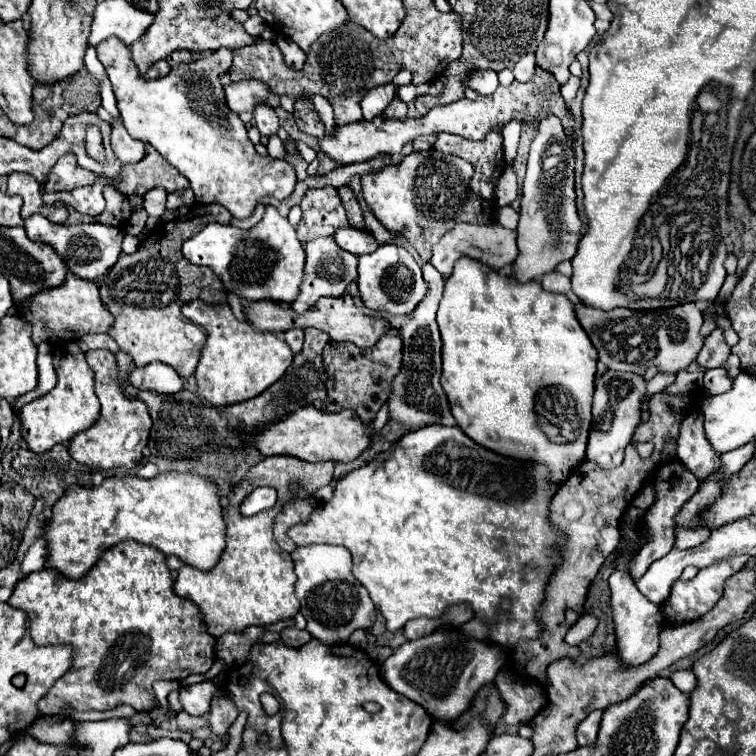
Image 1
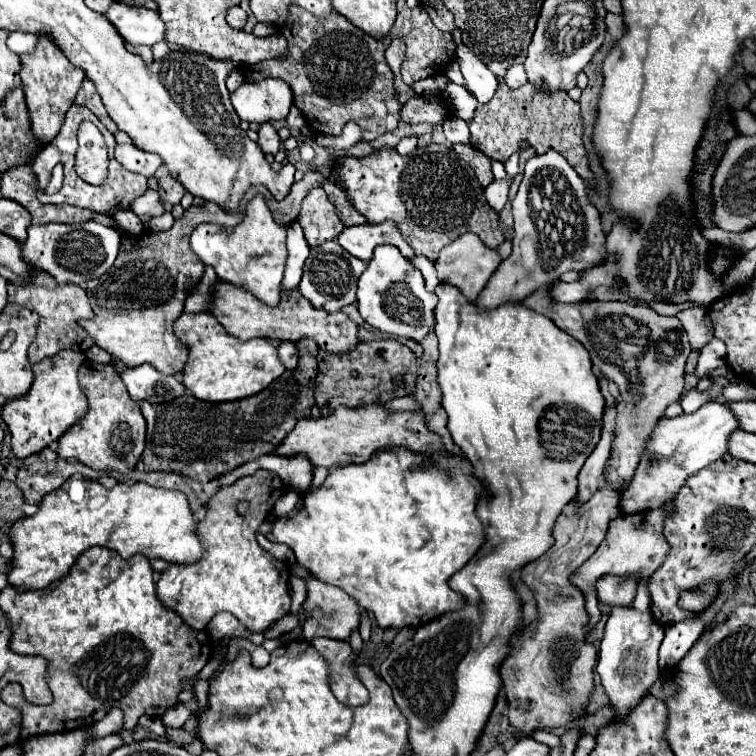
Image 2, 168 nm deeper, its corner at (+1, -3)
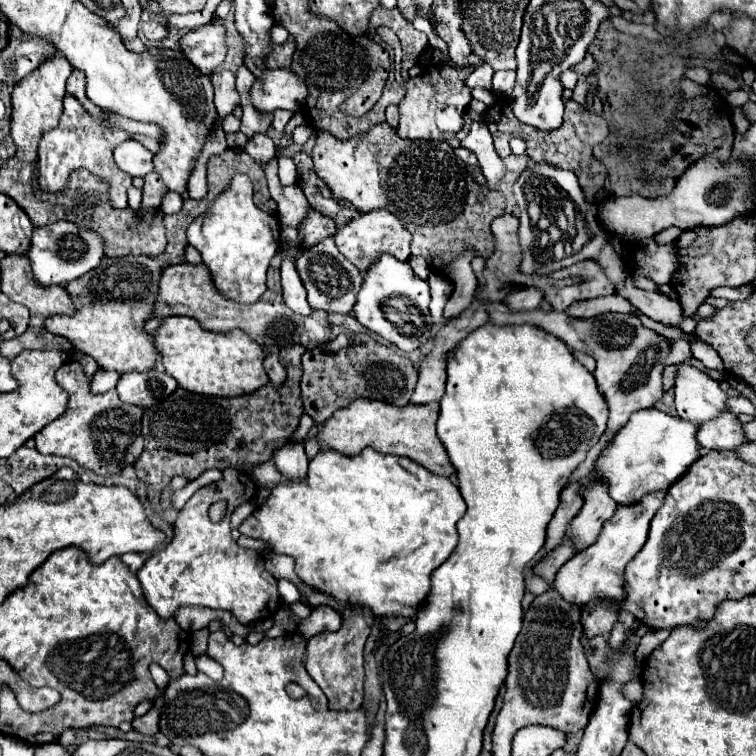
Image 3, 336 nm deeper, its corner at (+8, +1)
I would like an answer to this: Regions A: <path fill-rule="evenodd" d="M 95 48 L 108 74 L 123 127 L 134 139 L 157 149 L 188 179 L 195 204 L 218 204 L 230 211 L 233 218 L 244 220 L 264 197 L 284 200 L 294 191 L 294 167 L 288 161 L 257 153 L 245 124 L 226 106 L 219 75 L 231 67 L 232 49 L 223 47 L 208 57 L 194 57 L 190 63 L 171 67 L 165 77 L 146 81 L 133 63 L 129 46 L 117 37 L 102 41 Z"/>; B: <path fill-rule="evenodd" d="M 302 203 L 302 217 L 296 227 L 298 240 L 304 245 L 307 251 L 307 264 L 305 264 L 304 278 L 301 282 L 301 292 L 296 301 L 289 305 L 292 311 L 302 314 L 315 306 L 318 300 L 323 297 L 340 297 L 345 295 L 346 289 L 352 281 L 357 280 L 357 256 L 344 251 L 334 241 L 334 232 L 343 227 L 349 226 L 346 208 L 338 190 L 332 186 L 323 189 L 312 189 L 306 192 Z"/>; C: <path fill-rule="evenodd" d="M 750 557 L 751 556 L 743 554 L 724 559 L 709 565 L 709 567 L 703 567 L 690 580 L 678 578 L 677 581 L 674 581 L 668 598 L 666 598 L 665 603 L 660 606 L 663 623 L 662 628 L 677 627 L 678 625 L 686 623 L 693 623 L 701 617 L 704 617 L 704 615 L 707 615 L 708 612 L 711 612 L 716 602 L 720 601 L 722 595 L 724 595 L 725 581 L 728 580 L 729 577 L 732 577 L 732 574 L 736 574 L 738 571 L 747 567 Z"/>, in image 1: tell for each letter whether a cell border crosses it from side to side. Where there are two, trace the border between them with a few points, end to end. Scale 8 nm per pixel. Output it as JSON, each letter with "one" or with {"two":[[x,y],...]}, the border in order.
{"A":"one","B":{"two":[[332,236],[317,236],[303,244]]},"C":"one"}

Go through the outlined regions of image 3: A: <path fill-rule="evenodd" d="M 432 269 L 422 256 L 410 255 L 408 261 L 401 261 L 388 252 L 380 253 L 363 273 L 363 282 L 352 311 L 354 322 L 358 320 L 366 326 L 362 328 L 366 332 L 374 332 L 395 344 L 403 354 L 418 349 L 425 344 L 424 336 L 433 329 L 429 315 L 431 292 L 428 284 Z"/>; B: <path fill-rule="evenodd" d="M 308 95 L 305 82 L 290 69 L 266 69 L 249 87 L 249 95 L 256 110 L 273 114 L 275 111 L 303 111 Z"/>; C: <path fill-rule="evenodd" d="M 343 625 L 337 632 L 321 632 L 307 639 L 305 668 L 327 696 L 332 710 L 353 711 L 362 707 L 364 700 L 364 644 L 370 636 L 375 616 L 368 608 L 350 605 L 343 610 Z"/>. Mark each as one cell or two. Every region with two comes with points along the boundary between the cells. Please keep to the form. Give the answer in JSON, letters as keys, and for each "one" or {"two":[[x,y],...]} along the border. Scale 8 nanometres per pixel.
{"A":{"two":[[408,261],[407,263],[411,269],[419,277],[427,281]]},"B":"one","C":"one"}

